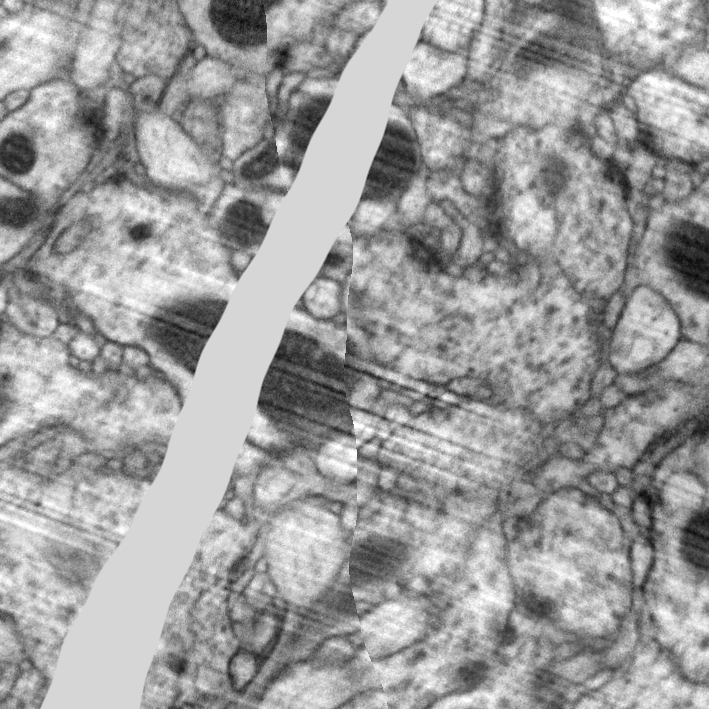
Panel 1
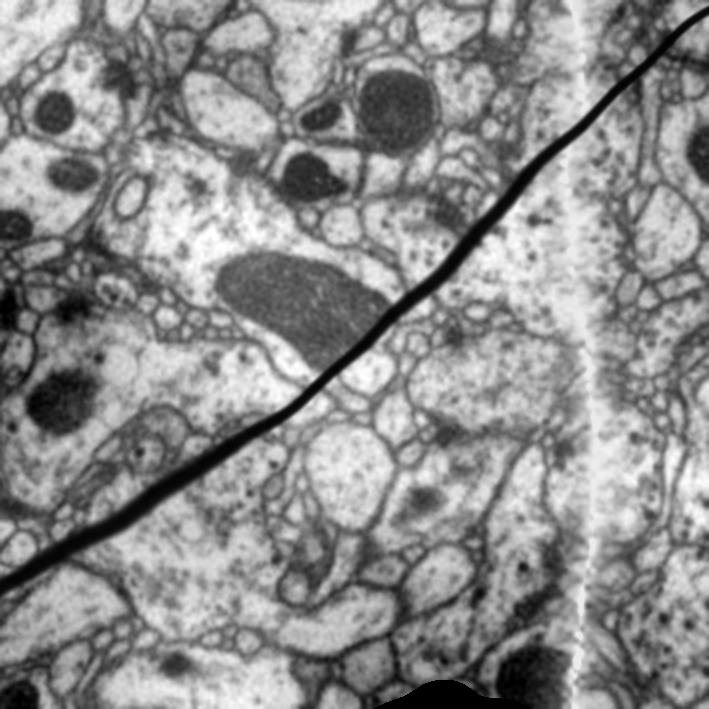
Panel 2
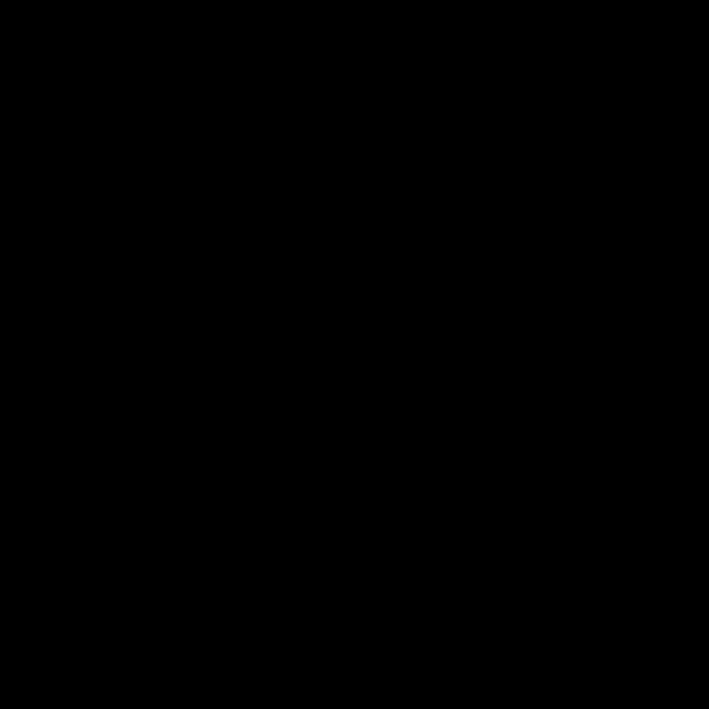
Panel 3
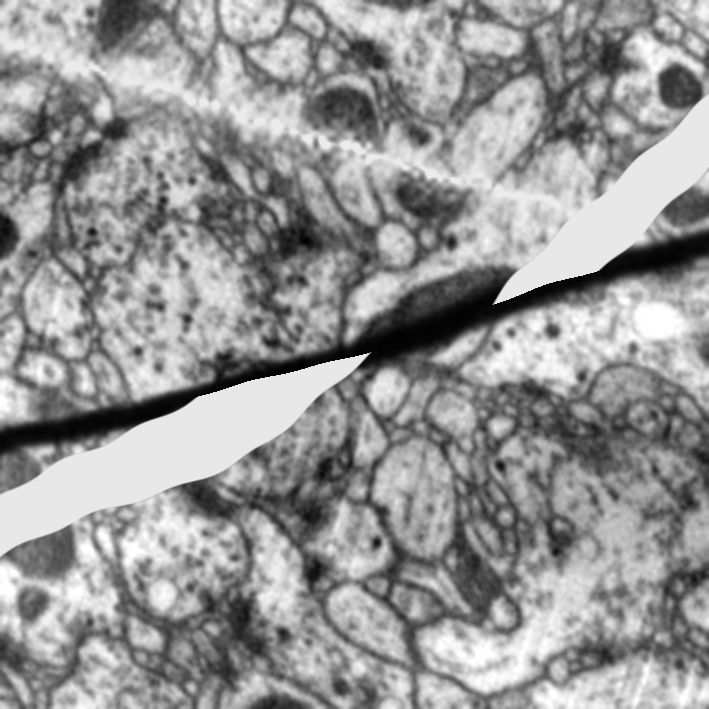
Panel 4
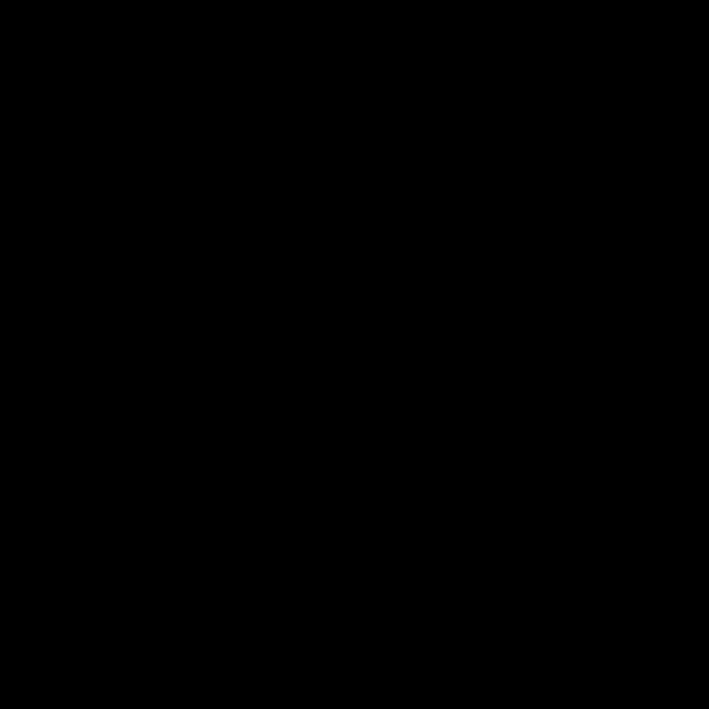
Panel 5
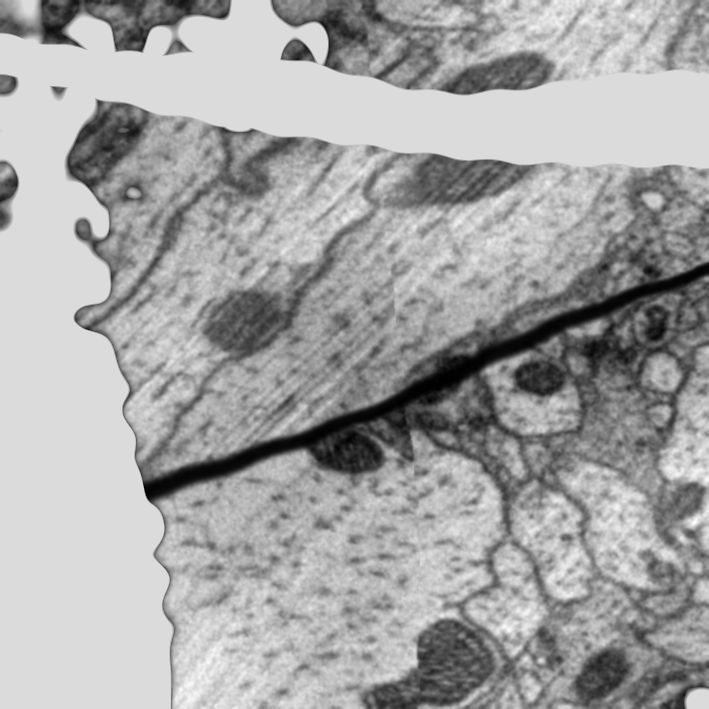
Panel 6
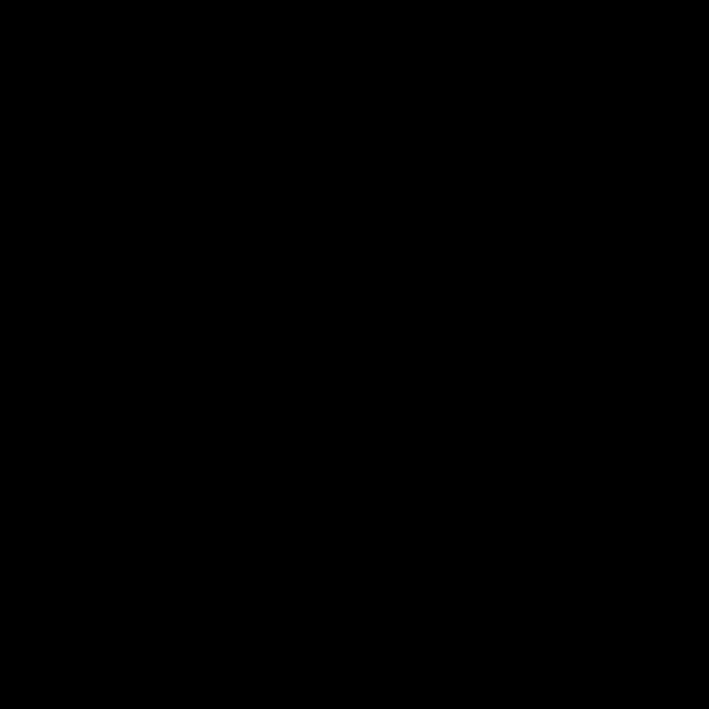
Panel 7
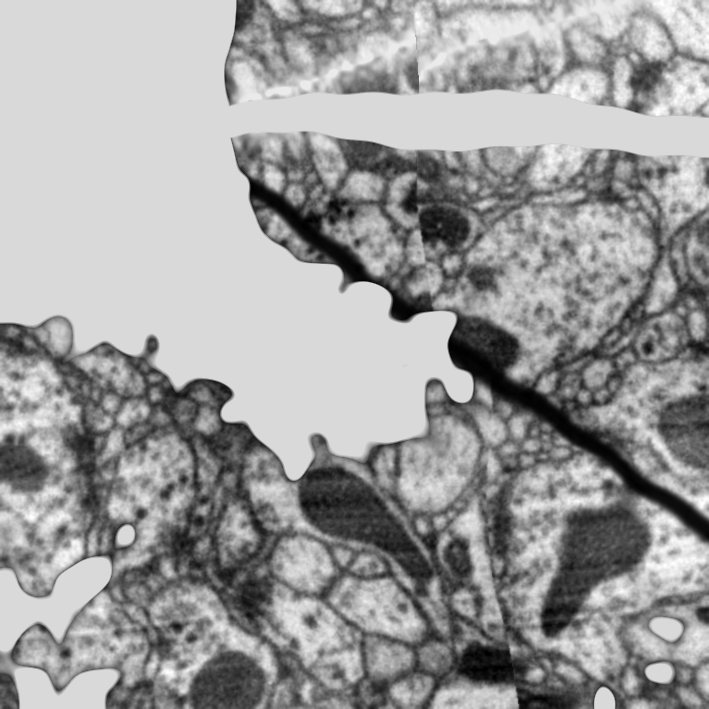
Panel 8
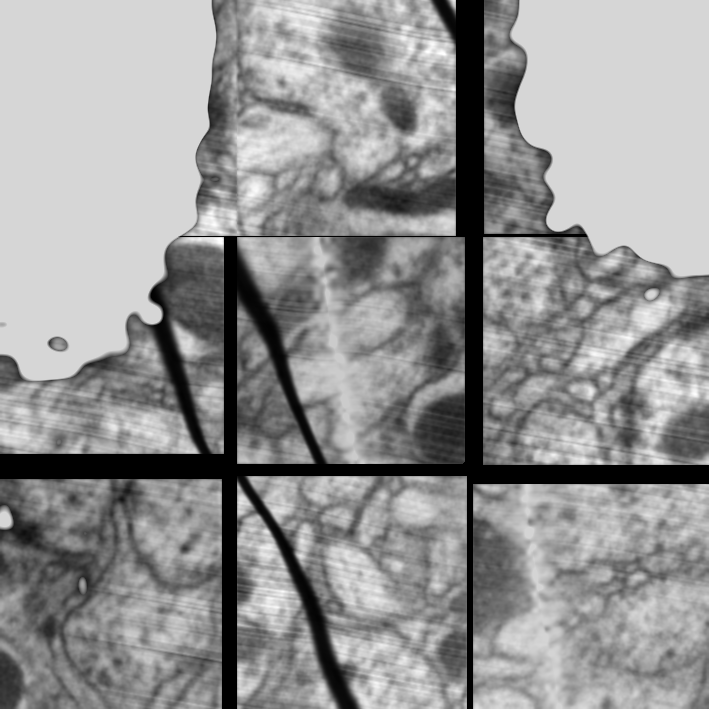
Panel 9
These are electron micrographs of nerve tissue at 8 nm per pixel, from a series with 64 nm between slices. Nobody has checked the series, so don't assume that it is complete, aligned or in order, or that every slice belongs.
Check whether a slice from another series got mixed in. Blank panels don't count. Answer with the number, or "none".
6

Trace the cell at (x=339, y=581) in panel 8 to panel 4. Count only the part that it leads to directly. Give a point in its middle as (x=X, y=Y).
(x=636, y=516)

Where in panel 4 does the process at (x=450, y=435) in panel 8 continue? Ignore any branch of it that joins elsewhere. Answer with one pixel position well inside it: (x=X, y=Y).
(x=413, y=485)

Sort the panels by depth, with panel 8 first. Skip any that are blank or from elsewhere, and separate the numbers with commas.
8, 9, 1, 2, 4

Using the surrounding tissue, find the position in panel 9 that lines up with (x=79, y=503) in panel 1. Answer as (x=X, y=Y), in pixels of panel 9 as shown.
(x=126, y=442)

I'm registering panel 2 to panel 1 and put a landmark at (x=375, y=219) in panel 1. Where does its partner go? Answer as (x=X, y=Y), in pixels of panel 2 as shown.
(x=392, y=172)

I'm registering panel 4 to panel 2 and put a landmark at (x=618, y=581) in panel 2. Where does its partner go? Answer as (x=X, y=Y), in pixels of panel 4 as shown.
(x=180, y=653)

